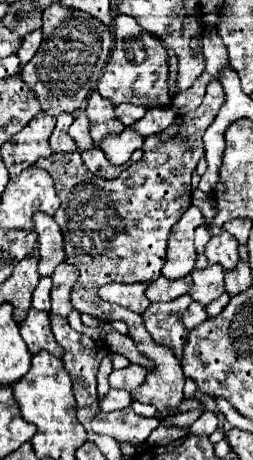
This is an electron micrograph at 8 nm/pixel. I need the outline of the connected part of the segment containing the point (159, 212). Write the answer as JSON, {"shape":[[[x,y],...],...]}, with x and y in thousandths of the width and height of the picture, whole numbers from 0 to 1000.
{"shape":[[[842,172],[818,185],[802,224],[771,241],[708,250],[636,289],[636,302],[628,289],[573,298],[565,341],[549,350],[549,398],[542,385],[494,385],[494,376],[439,393],[375,385],[328,359],[312,333],[209,333],[202,341],[146,350],[146,359],[194,372],[217,389],[217,411],[241,428],[241,450],[217,463],[217,480],[249,502],[265,550],[257,567],[312,585],[304,620],[281,628],[281,659],[312,680],[352,680],[407,698],[486,693],[502,702],[542,763],[613,789],[605,811],[581,811],[573,828],[518,854],[518,865],[549,876],[589,876],[628,893],[708,898],[731,833],[708,785],[676,759],[621,750],[597,737],[557,685],[399,654],[383,633],[407,615],[605,611],[636,598],[668,502],[723,472],[739,450],[755,450],[755,380],[787,346],[810,337],[794,298],[850,259],[850,246],[874,237],[881,220],[881,189],[858,172]]]}

